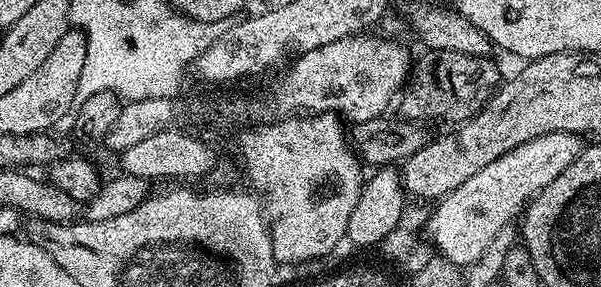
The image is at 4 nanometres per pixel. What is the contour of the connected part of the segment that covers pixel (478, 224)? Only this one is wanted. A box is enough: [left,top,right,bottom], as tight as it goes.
[428,130,584,268]

